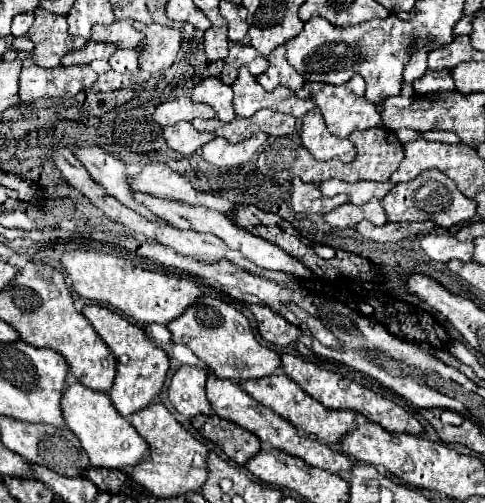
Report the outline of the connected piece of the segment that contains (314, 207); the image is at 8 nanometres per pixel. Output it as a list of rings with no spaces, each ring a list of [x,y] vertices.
[[[294,179],[292,181],[292,209],[296,213],[328,213],[334,207],[342,205],[342,197],[328,199],[320,193],[318,185],[314,183],[304,183]]]

